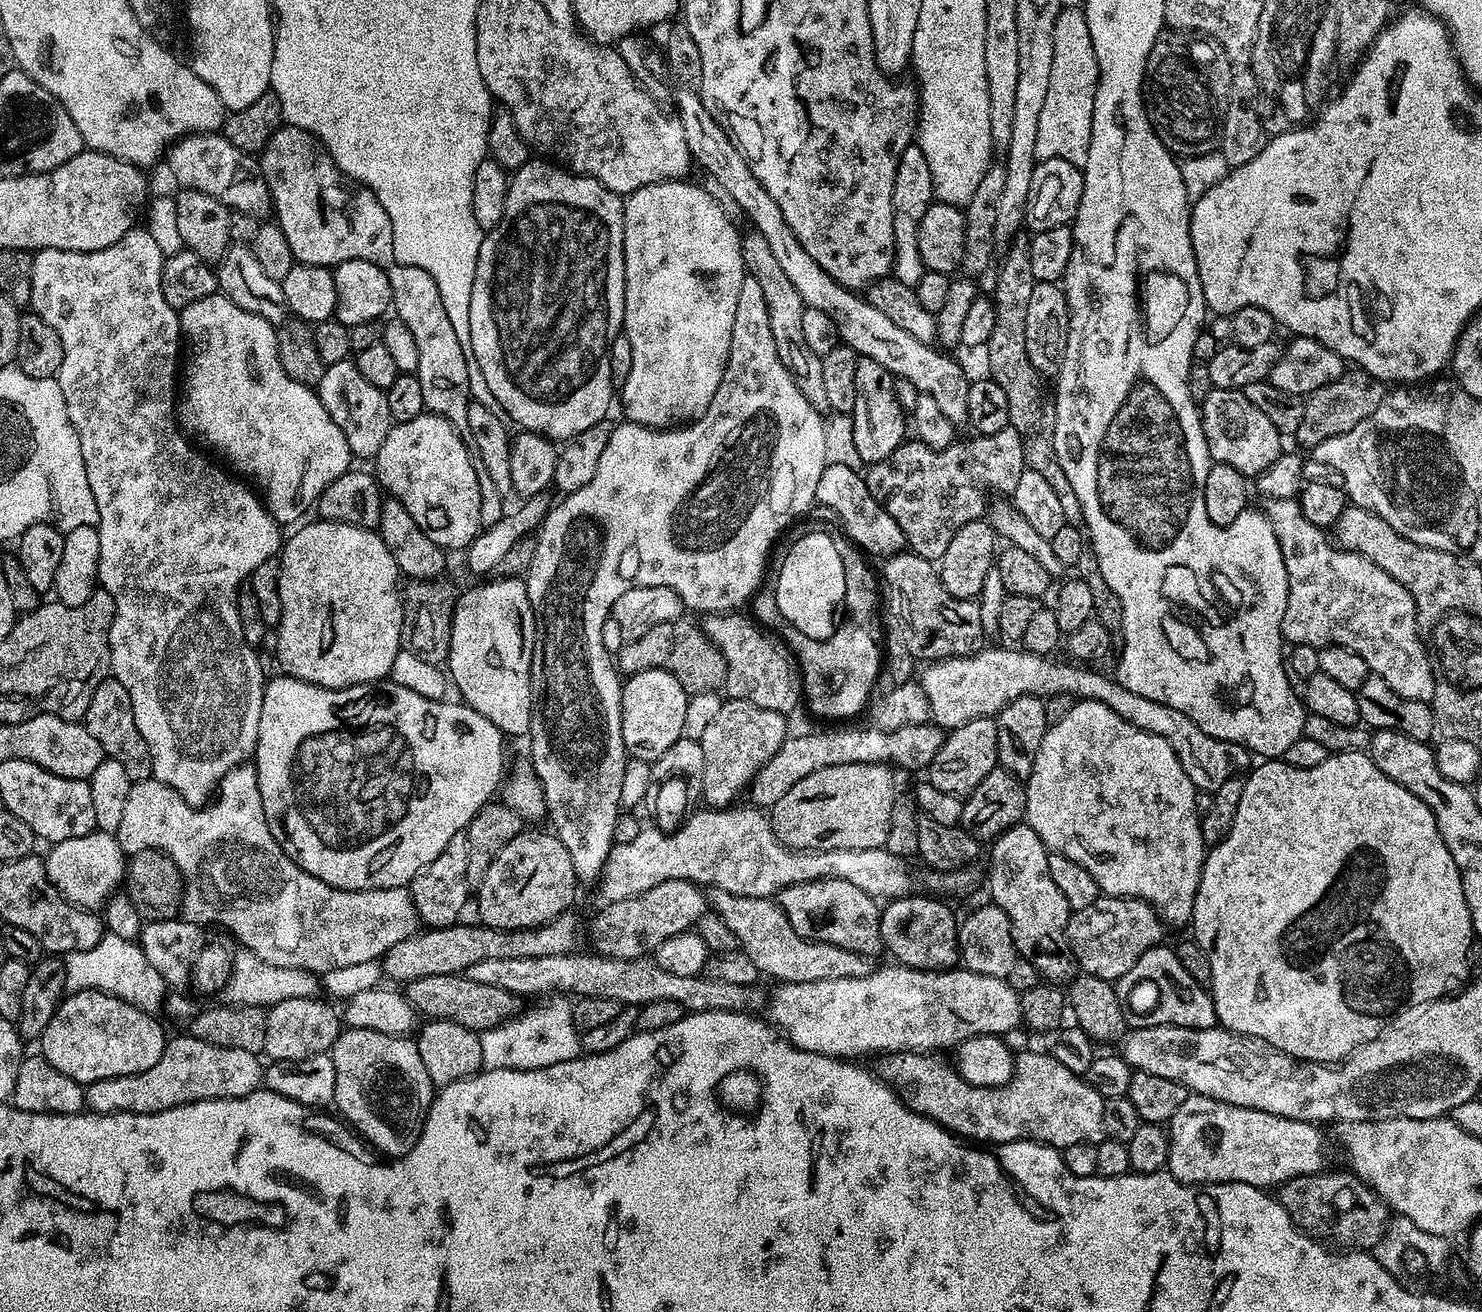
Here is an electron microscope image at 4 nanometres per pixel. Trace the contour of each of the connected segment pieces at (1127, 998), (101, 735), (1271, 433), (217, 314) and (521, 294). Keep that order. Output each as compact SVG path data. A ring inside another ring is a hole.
M1157 946L1146 950L1146 954L1142 954L1142 958L1138 958L1138 962L1134 962L1134 966L1130 966L1130 970L1122 974L1122 978L1115 980L1118 1006L1122 1006L1122 1018L1125 1025L1129 1029L1170 1026L1171 1024L1179 1028L1217 1027L1216 1007L1212 1001L1211 991L1205 985L1194 982L1194 978L1186 974L1182 962L1178 962L1175 951L1171 947L1164 947Z
M105 678L91 689L87 700L88 705L84 708L82 723L97 740L98 746L102 746L105 757L119 762L126 769L126 778L134 782L152 779L150 746L146 746L138 725L134 723L134 706L130 706L130 694L126 694L126 686L122 686L122 682L118 682L115 678Z
M1213 388L1211 394L1199 405L1200 425L1206 438L1208 455L1215 463L1234 466L1247 478L1255 478L1265 472L1282 454L1282 437L1274 430L1274 422L1235 388Z
M223 294L198 298L198 302L190 302L190 306L179 309L179 314L180 335L186 345L182 395L178 400L181 429L194 440L196 436L195 443L205 444L200 446L209 453L225 456L241 477L249 476L244 478L256 480L255 487L262 493L264 507L277 524L295 525L295 520L320 499L322 490L353 467L354 457L350 446L346 446L342 430L338 430L326 406L322 406L319 395L302 386L302 382L294 382L294 378L282 370L276 328L266 322L266 318L258 318L258 314L242 310L242 306Z
M529 158L522 167L511 173L506 194L506 210L498 226L487 229L486 235L481 239L478 266L474 274L474 294L470 294L470 343L474 346L471 359L475 367L482 370L482 375L486 378L486 386L490 386L499 411L513 425L516 423L517 429L536 432L539 436L546 436L553 442L568 442L583 431L590 430L598 421L605 419L609 415L608 407L612 404L614 389L610 378L608 348L614 342L614 338L621 335L624 327L624 281L626 279L624 200L617 193L602 186L602 182L589 176L578 176L559 163L547 164L544 160L547 159Z

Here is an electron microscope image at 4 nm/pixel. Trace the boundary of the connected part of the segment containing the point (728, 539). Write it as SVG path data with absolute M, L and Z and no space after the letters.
M745 275L742 290L738 290L738 310L734 310L734 330L730 342L730 354L722 374L722 382L710 402L710 406L699 420L691 424L677 426L671 430L647 428L631 422L617 423L610 434L609 442L598 459L594 478L580 490L574 490L563 497L564 501L551 507L543 524L538 529L536 549L533 562L526 575L530 606L536 615L536 645L530 666L530 686L532 687L532 725L528 731L532 740L530 759L532 768L544 787L544 797L548 807L547 819L552 820L551 831L566 846L566 854L570 854L570 862L574 866L574 874L581 882L595 883L603 871L604 864L613 850L616 836L616 819L622 813L620 795L622 794L622 778L626 761L624 743L622 742L622 676L614 663L613 653L608 652L602 644L602 626L609 618L614 602L626 594L626 590L638 586L666 586L682 598L685 609L692 608L699 614L719 614L721 612L736 612L749 603L756 594L756 589L765 579L764 563L768 560L768 551L772 543L780 536L780 531L791 522L795 516L800 516L808 507L816 504L818 478L822 478L822 470L830 463L828 456L828 432L824 429L825 417L806 398L802 398L802 390L794 386L794 378L786 366L782 366L782 358L778 358L778 350L774 347L774 334L770 334L770 314L766 310L766 298L762 294L762 286L750 275Z

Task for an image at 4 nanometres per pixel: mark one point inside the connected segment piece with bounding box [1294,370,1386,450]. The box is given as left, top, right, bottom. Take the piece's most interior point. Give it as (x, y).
(1335, 408)

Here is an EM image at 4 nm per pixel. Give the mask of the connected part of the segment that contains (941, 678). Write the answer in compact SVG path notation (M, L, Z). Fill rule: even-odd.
M1012 646L1000 647L1004 648L986 649L987 647L985 647L983 650L973 652L971 656L950 656L946 660L933 660L925 667L928 669L924 673L919 673L918 683L926 690L926 698L930 702L932 711L932 720L940 728L951 730L974 718L995 717L1006 705L1014 702L1014 698L1019 696L1049 698L1048 696L1056 696L1061 692L1064 696L1076 696L1072 698L1077 701L1097 700L1102 702L1106 706L1110 706L1110 710L1114 710L1114 714L1118 714L1118 718L1138 726L1143 732L1158 734L1162 738L1166 738L1166 742L1170 742L1170 746L1174 750L1178 762L1182 762L1182 770L1186 770L1186 778L1190 778L1190 782L1194 782L1196 789L1201 792L1216 792L1218 786L1222 786L1222 782L1239 777L1240 771L1244 767L1246 767L1245 769L1249 767L1250 753L1247 748L1234 742L1215 740L1210 734L1206 734L1206 730L1198 730L1198 726L1194 722L1190 722L1190 718L1186 718L1186 714L1182 714L1178 710L1170 710L1170 706L1162 706L1162 702L1150 702L1150 698L1142 698L1138 694L1134 694L1134 690L1126 690L1126 686L1122 686L1109 673L1107 676L1104 672L1096 672L1100 670L1095 667L1081 666L1076 662L1055 664L1055 659L1046 656L1039 656L1023 650L1015 652L1012 649L1015 647Z

